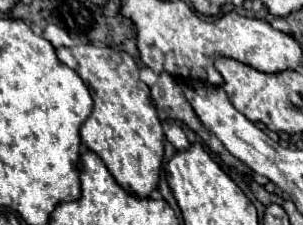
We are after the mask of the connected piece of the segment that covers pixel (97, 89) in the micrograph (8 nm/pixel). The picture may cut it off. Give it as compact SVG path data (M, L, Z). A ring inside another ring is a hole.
M91 43L59 47L57 57L79 73L93 97L93 113L81 127L81 141L101 157L125 191L149 197L159 181L165 133L155 113L149 87L139 79L137 63L125 51L95 47Z

